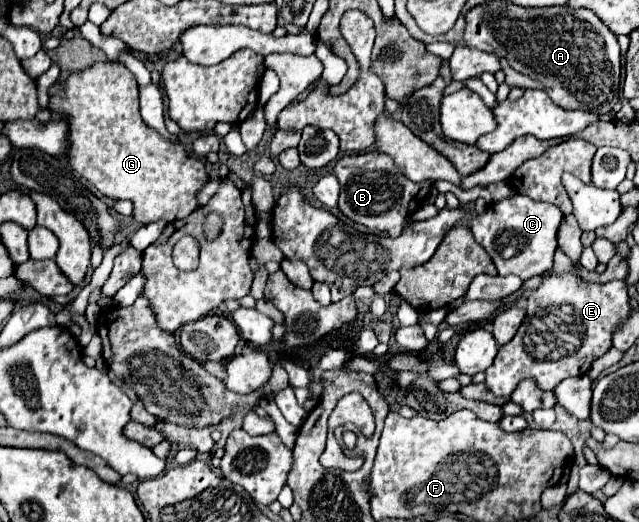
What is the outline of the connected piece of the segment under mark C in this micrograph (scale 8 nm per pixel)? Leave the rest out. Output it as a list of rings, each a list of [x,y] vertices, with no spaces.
[[[514,194],[486,208],[484,214],[474,216],[468,226],[476,242],[488,252],[500,276],[516,274],[522,280],[548,272],[554,264],[556,232],[562,222],[562,212],[548,202],[534,202],[528,196]]]

